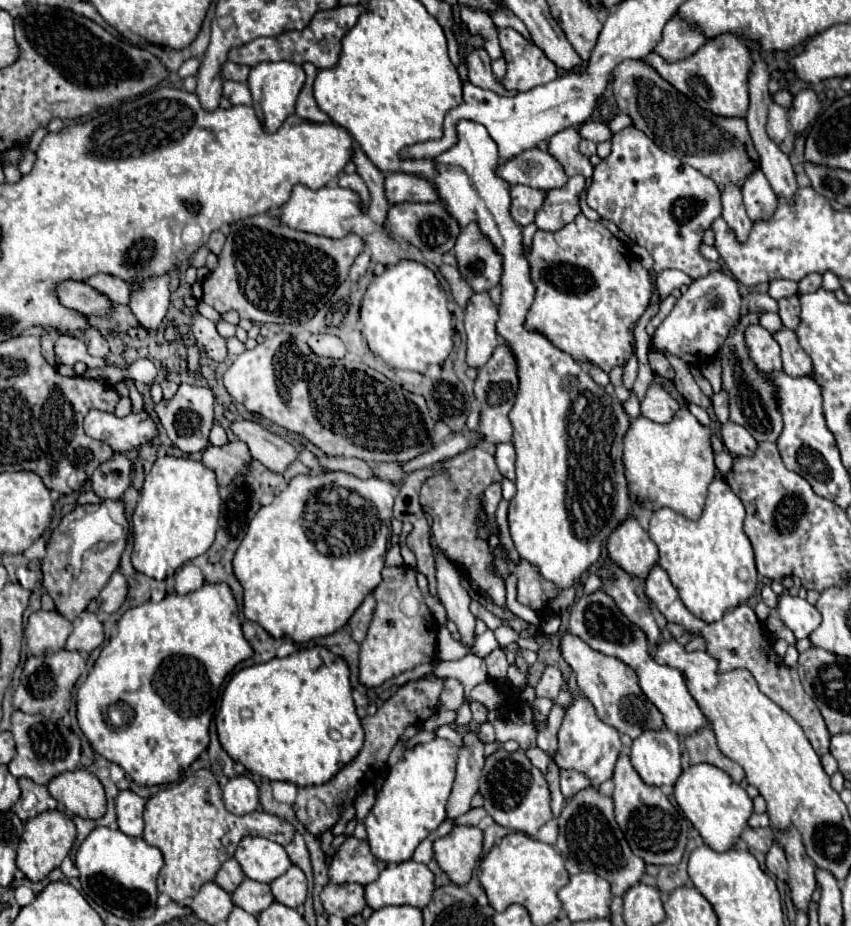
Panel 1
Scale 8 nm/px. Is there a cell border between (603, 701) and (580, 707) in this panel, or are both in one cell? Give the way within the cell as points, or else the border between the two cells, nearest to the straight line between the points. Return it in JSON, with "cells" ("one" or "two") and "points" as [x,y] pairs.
{"cells":"two","points":[[582,695],[585,695],[593,703],[597,716],[605,724],[615,728],[620,735]]}

